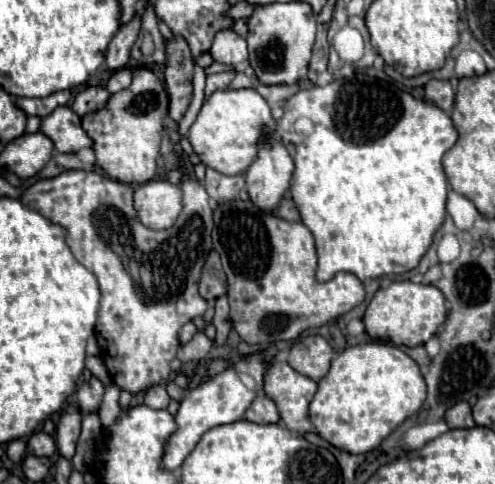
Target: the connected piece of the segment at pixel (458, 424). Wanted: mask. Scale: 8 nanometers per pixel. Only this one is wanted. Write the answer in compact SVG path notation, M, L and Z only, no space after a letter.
M456 402L456 406L446 410L446 424L450 428L474 428L474 420L472 420L472 412L470 412L470 404L468 402Z

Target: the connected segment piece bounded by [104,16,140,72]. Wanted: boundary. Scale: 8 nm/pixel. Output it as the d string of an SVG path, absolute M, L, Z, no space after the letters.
M136 16L130 24L126 24L124 28L120 28L116 32L116 36L112 38L112 42L106 50L106 60L104 60L106 70L116 72L116 70L126 68L126 64L130 60L130 46L134 44L138 30L140 30L140 18Z

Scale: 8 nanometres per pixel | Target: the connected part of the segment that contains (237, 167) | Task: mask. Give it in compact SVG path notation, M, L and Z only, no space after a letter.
M216 90L204 100L196 122L190 126L188 140L194 152L200 156L202 164L206 164L208 168L230 176L242 174L254 162L256 152L262 146L262 126L270 122L270 108L256 90Z

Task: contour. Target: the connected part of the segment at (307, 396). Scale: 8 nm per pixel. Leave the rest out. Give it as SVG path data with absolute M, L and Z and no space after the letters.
M274 360L264 372L264 392L276 402L280 418L294 434L312 430L308 420L308 404L316 392L316 382L296 372L288 362Z

